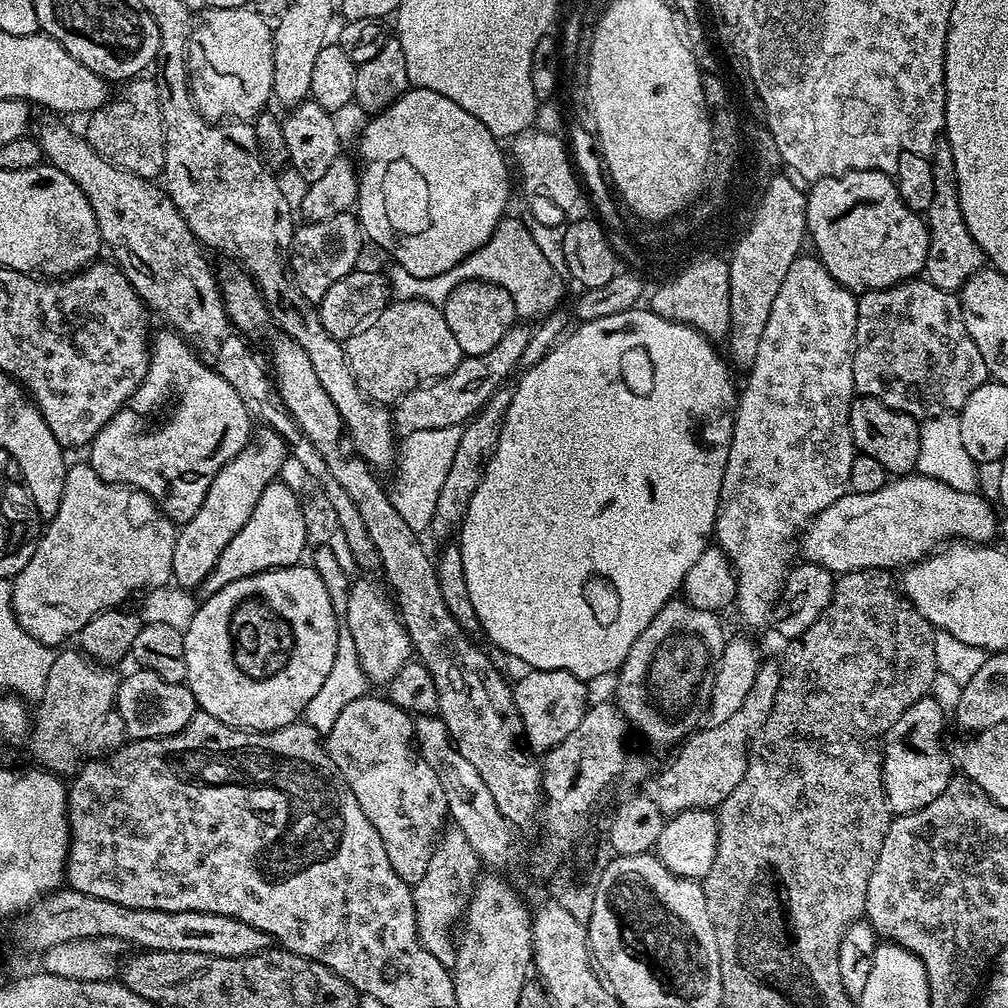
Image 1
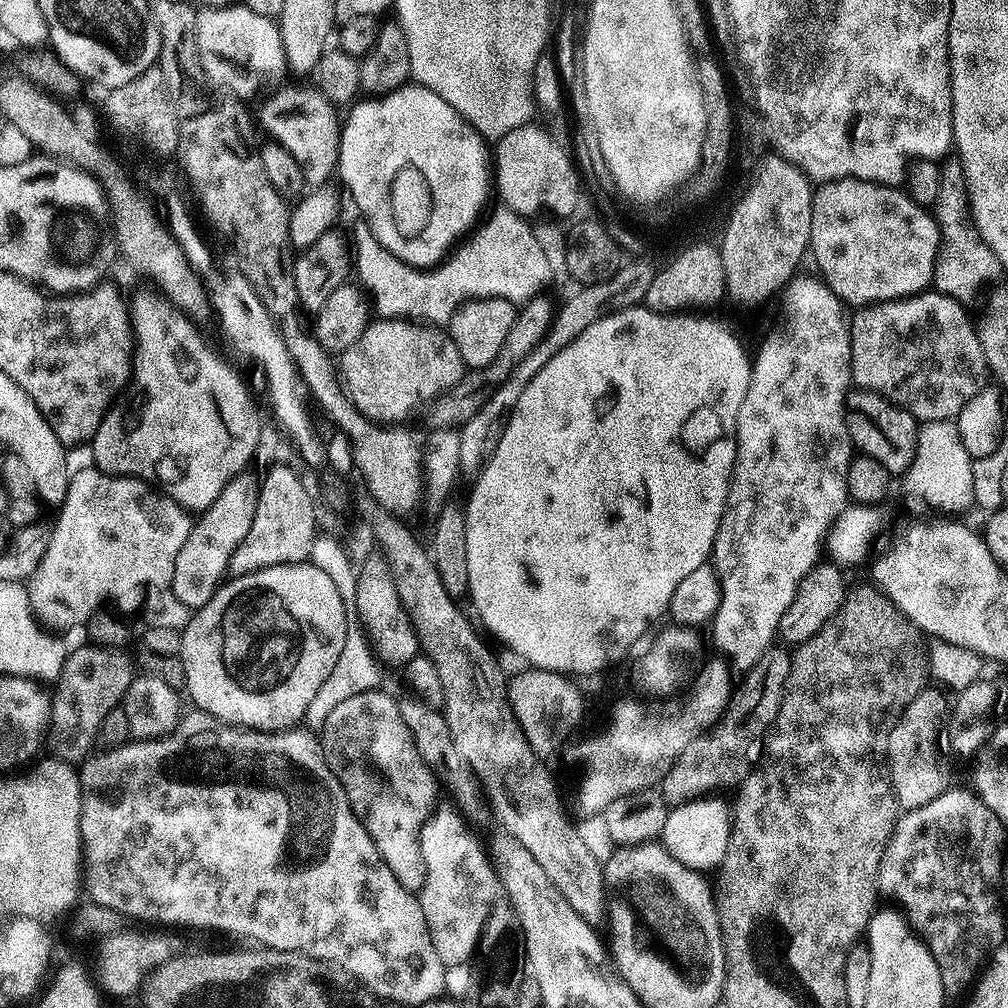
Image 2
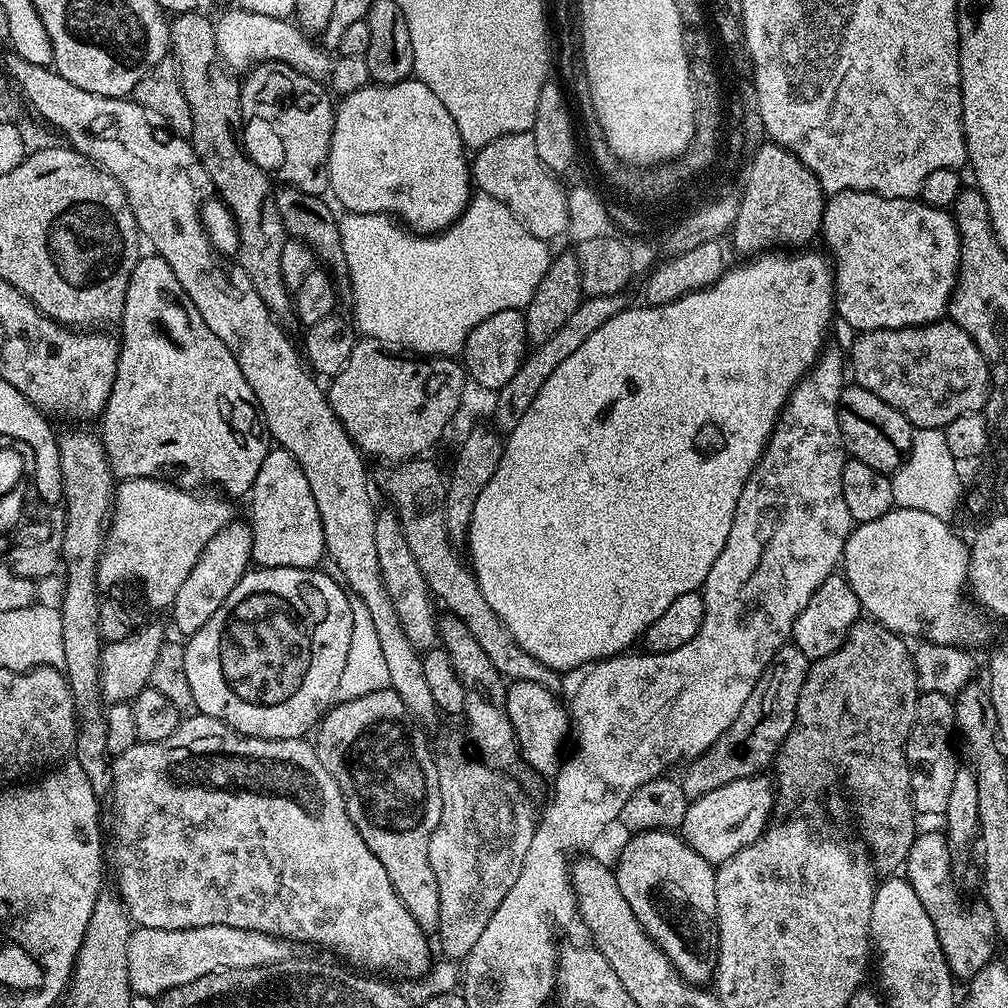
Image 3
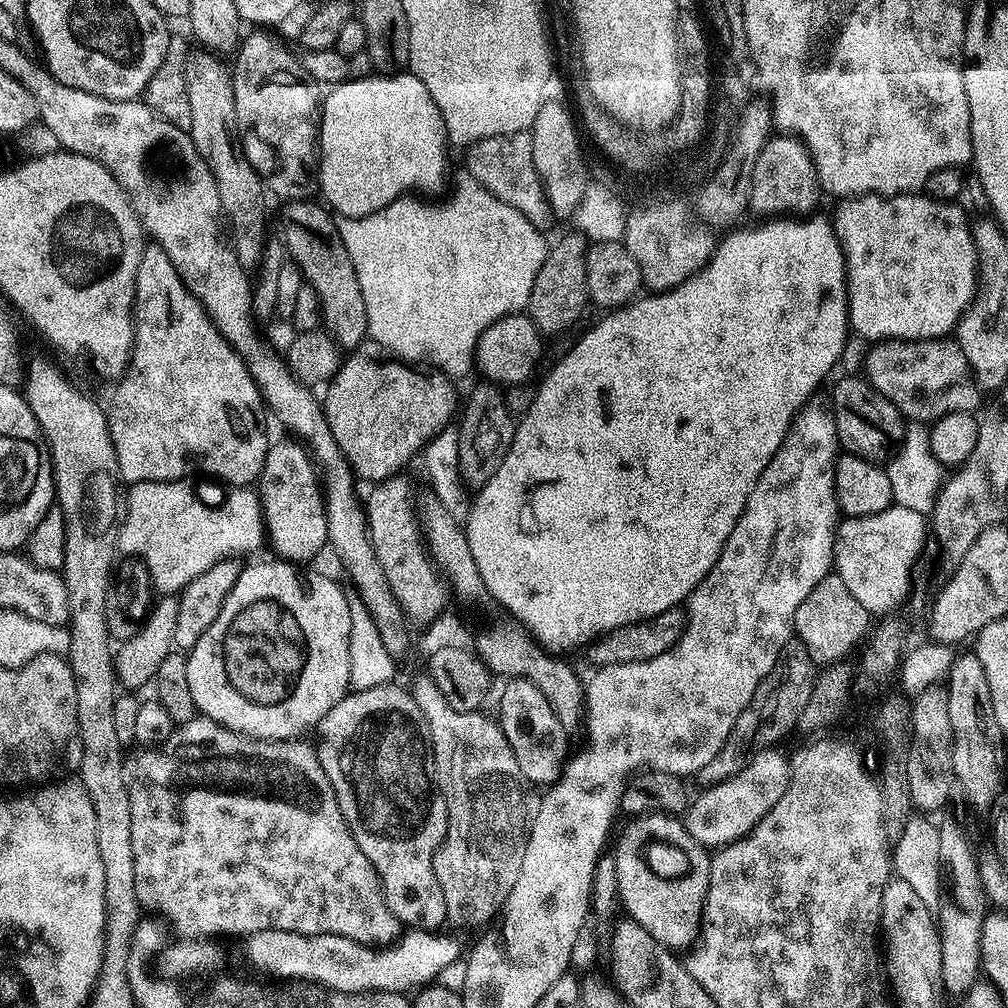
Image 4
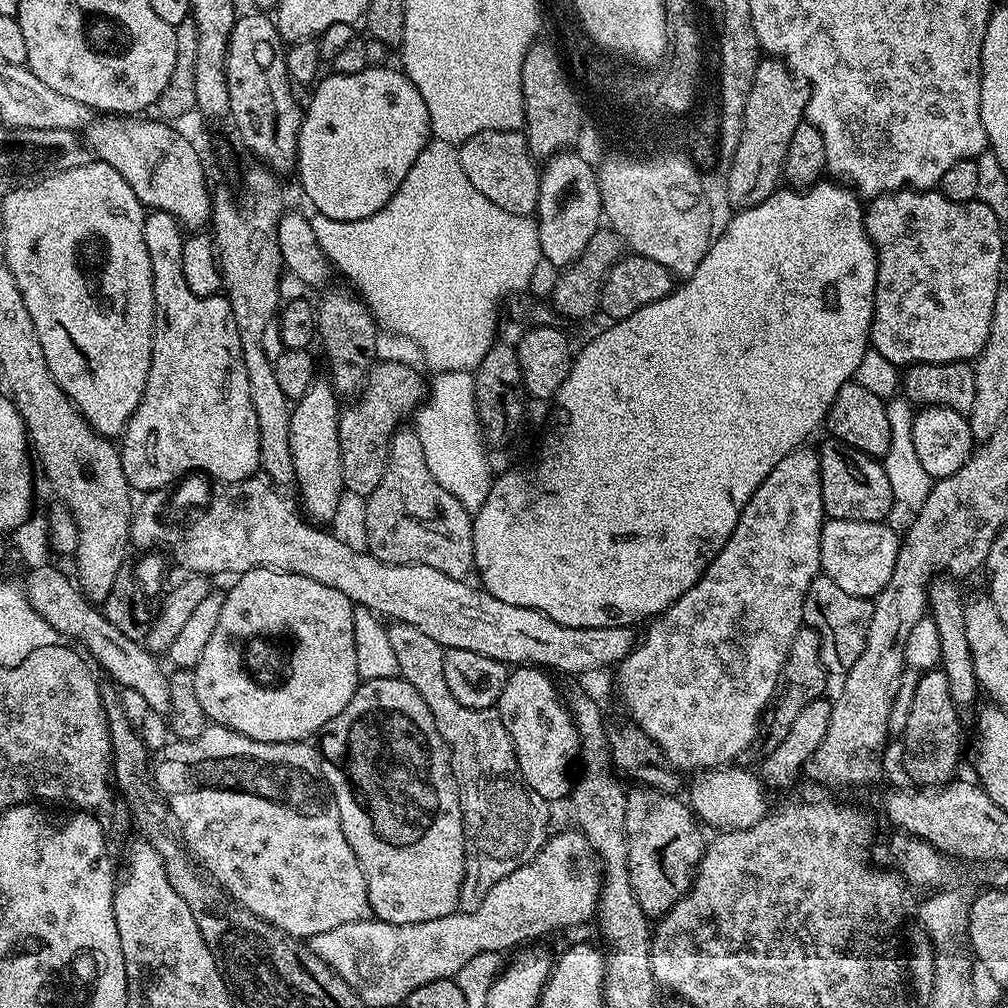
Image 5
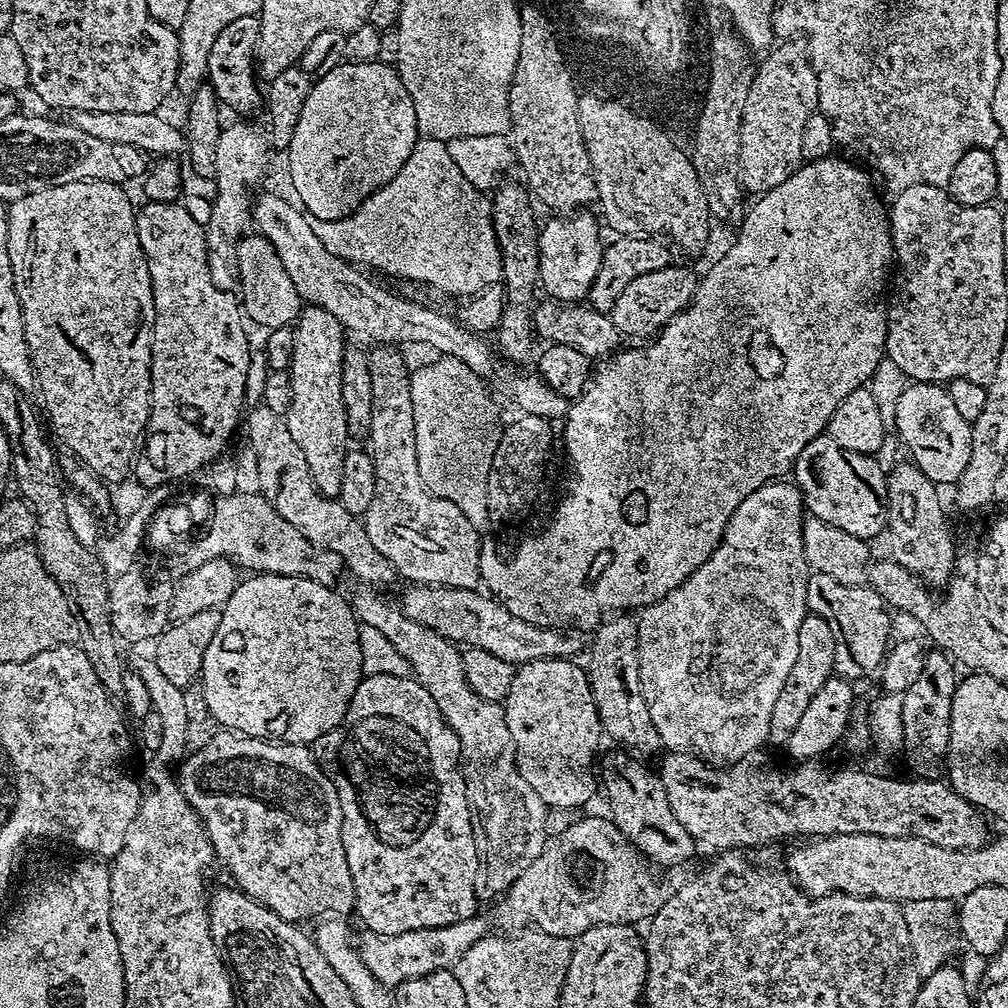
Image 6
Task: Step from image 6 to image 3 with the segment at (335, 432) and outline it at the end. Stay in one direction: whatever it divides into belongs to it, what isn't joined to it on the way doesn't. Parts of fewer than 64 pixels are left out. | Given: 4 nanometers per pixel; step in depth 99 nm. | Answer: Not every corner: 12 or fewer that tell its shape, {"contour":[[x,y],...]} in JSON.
{"contour":[[282,447],[254,478],[252,558],[316,568],[322,518]]}

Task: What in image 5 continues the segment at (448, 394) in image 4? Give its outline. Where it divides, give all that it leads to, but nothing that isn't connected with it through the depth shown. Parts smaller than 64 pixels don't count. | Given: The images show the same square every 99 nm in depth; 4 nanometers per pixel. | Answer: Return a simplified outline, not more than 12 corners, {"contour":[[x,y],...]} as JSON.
{"contour":[[373,363],[338,422],[342,478],[366,498],[388,443],[426,399],[426,380]]}

